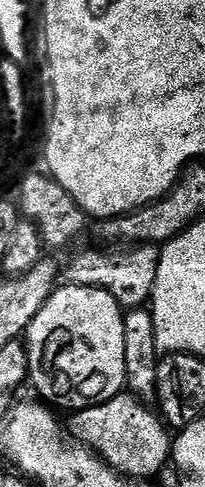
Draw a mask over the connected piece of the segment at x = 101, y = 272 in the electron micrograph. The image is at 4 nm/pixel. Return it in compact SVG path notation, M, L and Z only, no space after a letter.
M152 243L121 245L118 251L81 251L69 264L64 264L63 279L74 287L98 287L111 297L122 309L144 307L152 300L155 277L159 273L161 247Z

